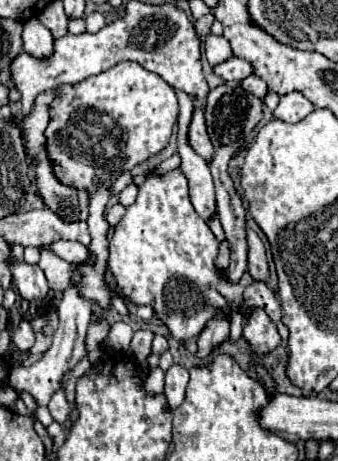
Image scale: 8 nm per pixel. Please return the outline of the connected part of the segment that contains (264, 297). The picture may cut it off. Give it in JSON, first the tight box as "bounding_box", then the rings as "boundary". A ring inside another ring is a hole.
{"bounding_box":[246,281,286,341],"boundary":[[[254,281],[252,285],[246,287],[246,305],[250,305],[250,307],[262,307],[270,315],[270,319],[278,325],[278,331],[280,331],[282,339],[286,341],[286,327],[280,321],[280,317],[282,317],[280,301],[276,299],[274,291],[266,283]]]}

